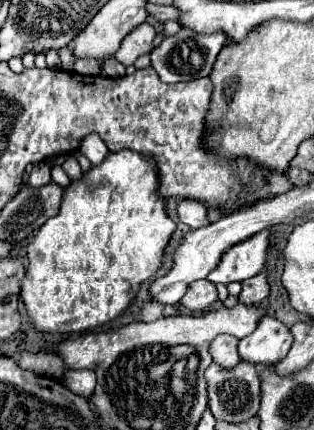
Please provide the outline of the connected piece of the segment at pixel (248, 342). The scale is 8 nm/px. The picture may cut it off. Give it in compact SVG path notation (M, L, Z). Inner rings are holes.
M262 315L258 327L238 341L238 353L246 361L266 365L286 357L290 345L292 337L288 327L270 315Z

